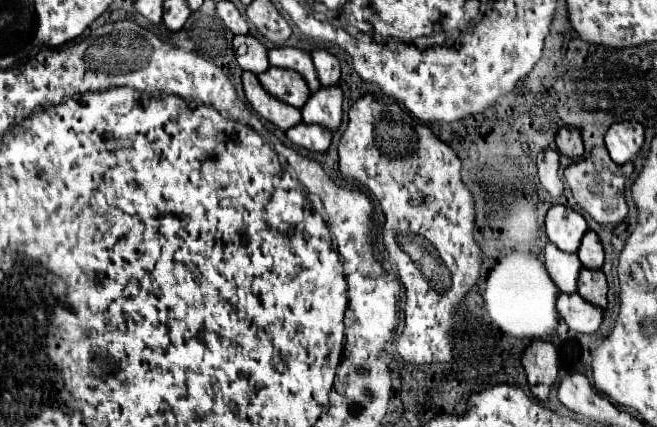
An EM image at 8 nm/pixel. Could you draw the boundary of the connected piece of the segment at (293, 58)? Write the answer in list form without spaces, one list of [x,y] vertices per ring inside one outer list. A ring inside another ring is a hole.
[[[293,46],[271,48],[269,50],[269,62],[271,62],[271,66],[291,68],[291,70],[299,72],[305,78],[305,82],[307,82],[311,92],[317,92],[321,88],[317,72],[315,72],[315,66],[313,66],[313,60],[311,60],[311,54],[307,50],[293,48]]]

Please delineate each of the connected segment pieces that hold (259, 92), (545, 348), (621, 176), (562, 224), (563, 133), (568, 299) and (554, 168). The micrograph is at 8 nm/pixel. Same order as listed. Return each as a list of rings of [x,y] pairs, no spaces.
[[[243,72],[243,90],[249,100],[249,104],[269,122],[277,124],[281,130],[291,128],[301,122],[301,110],[289,104],[283,104],[279,98],[271,96],[263,90],[257,76],[253,72]]]
[[[533,340],[525,348],[521,356],[521,364],[527,372],[527,380],[533,396],[545,402],[549,396],[549,388],[557,380],[557,372],[559,372],[557,348],[551,342]]]
[[[597,146],[591,150],[591,154],[579,162],[573,162],[565,168],[565,180],[571,186],[573,198],[577,204],[591,214],[591,218],[599,224],[619,224],[627,216],[627,202],[623,196],[625,180],[631,176],[633,164],[615,164],[609,158],[609,152],[605,146]]]
[[[555,204],[545,216],[549,240],[563,252],[577,252],[583,234],[587,232],[585,218],[569,206]]]
[[[559,128],[559,132],[555,134],[555,142],[561,154],[569,158],[583,156],[583,142],[577,128]]]
[[[577,292],[559,294],[557,310],[569,328],[573,328],[577,332],[585,332],[585,334],[595,332],[603,320],[603,310],[599,310],[597,306],[583,300]]]
[[[545,150],[537,158],[537,168],[539,168],[539,180],[543,188],[551,196],[561,196],[563,194],[563,182],[559,178],[559,154],[555,150]]]

